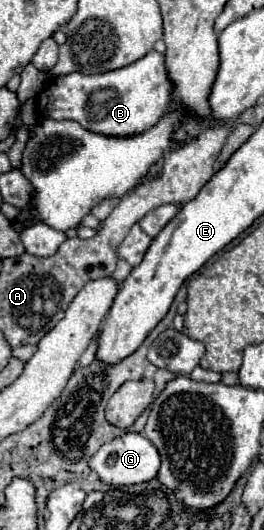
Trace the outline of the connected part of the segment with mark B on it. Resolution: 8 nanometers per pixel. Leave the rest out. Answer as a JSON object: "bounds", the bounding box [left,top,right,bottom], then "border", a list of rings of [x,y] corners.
{"bounds":[40,51,172,137],"border":[[[150,51],[146,57],[114,71],[82,75],[78,71],[60,75],[40,95],[40,115],[54,121],[76,121],[92,133],[106,137],[134,137],[154,127],[170,107],[172,83],[166,77],[164,55]]]}

